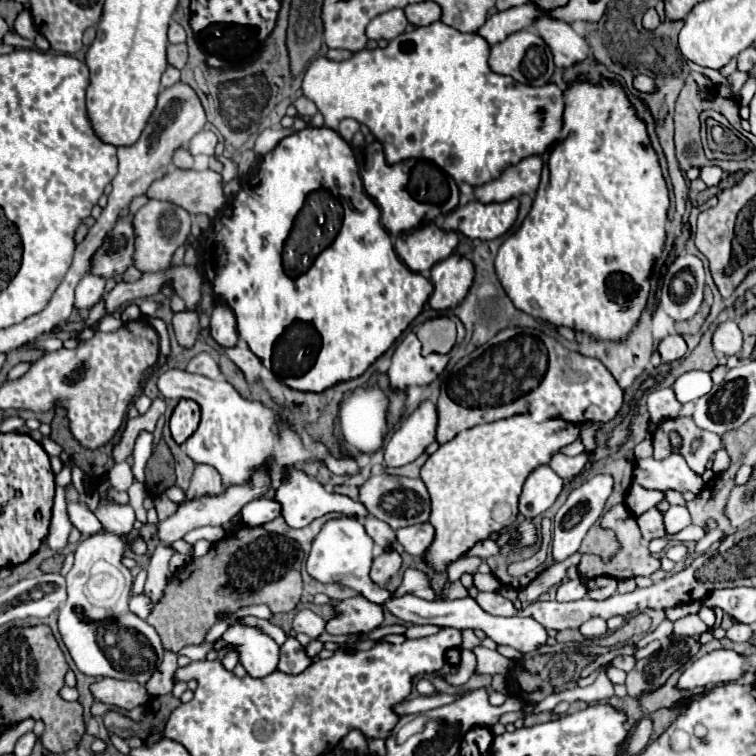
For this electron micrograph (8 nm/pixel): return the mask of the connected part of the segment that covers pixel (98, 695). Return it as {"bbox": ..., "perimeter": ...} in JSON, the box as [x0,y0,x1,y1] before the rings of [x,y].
{"bbox":[90,678,148,710],"perimeter":[[[102,678],[90,684],[90,692],[94,700],[100,700],[104,704],[112,704],[124,710],[132,710],[134,706],[148,702],[146,688],[138,682],[128,682],[128,680]]]}

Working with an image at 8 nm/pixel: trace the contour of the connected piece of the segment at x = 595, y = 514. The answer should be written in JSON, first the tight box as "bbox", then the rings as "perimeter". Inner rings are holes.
{"bbox":[552,474,614,562],"perimeter":[[[596,474],[588,482],[584,482],[580,488],[574,488],[570,492],[570,496],[560,506],[560,510],[556,512],[554,522],[552,522],[552,558],[554,558],[554,562],[562,562],[570,554],[578,552],[586,532],[602,516],[604,504],[612,492],[612,486],[614,486],[614,478],[610,474]]]}

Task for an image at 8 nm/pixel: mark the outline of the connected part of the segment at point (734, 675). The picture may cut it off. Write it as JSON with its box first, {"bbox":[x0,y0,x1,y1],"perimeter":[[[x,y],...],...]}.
{"bbox":[678,650,744,690],"perimeter":[[[714,650],[698,660],[692,662],[690,668],[686,668],[678,682],[678,690],[700,690],[706,684],[718,686],[722,682],[732,682],[742,676],[742,662],[744,658],[732,650]]]}

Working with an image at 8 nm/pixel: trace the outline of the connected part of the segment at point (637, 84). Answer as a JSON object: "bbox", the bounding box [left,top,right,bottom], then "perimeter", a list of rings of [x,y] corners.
{"bbox":[634,74,656,94],"perimeter":[[[638,74],[638,76],[634,78],[634,88],[636,88],[638,92],[646,92],[646,94],[654,94],[654,92],[656,92],[656,82],[654,82],[652,78],[644,76],[644,74]]]}

